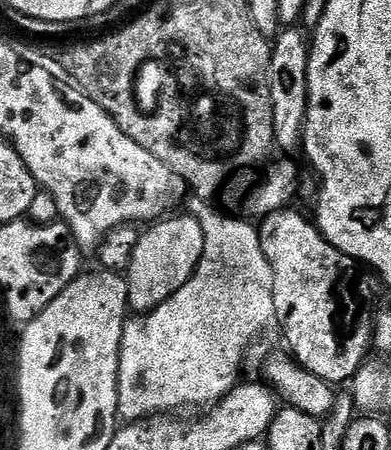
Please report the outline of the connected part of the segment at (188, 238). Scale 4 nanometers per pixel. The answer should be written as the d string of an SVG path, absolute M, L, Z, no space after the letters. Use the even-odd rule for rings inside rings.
M167 216L151 225L150 230L141 235L136 244L136 252L132 252L132 260L124 277L130 289L130 306L138 312L149 312L168 300L177 290L184 288L188 280L196 272L198 259L202 257L202 249L206 243L206 232L203 223L194 218L174 218Z

